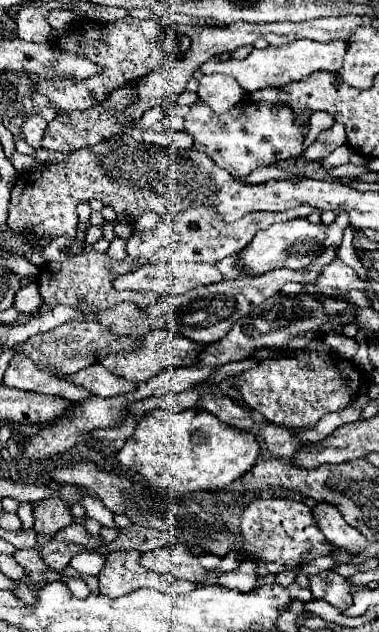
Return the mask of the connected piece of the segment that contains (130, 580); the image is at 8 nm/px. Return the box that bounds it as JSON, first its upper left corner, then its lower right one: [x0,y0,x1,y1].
[99,550,177,598]

